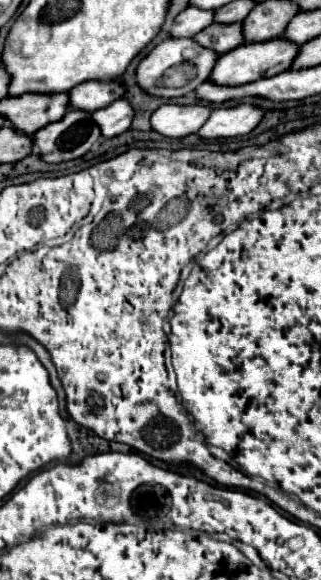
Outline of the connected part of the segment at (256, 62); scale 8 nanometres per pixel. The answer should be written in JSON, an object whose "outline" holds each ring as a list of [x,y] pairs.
{"outline":[[[275,39],[275,41],[263,41],[259,45],[239,45],[227,53],[223,53],[217,61],[215,67],[211,69],[209,81],[215,85],[225,85],[225,87],[237,87],[245,85],[251,81],[257,81],[259,77],[273,77],[275,73],[287,71],[299,51],[299,45],[291,45],[289,41]]]}

